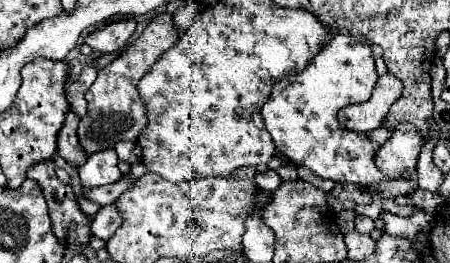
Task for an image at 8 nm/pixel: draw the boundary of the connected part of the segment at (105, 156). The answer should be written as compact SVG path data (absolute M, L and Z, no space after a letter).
M105 150L91 154L87 162L79 168L79 178L81 186L85 188L95 188L95 186L105 186L117 182L123 174L119 172L119 158L115 150Z

